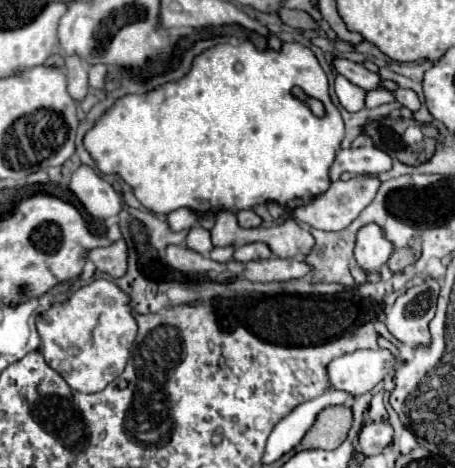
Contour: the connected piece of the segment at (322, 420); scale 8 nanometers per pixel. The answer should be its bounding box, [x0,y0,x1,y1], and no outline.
[295,406,351,452]

